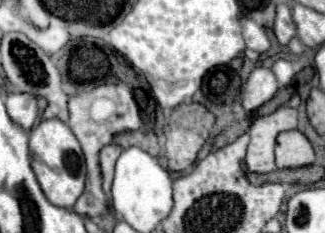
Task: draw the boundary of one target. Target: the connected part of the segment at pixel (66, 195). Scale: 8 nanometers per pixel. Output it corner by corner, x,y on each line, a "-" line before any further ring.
43,120
29,134
31,166
47,200
59,208
73,208
85,186
85,158
69,126
61,120

